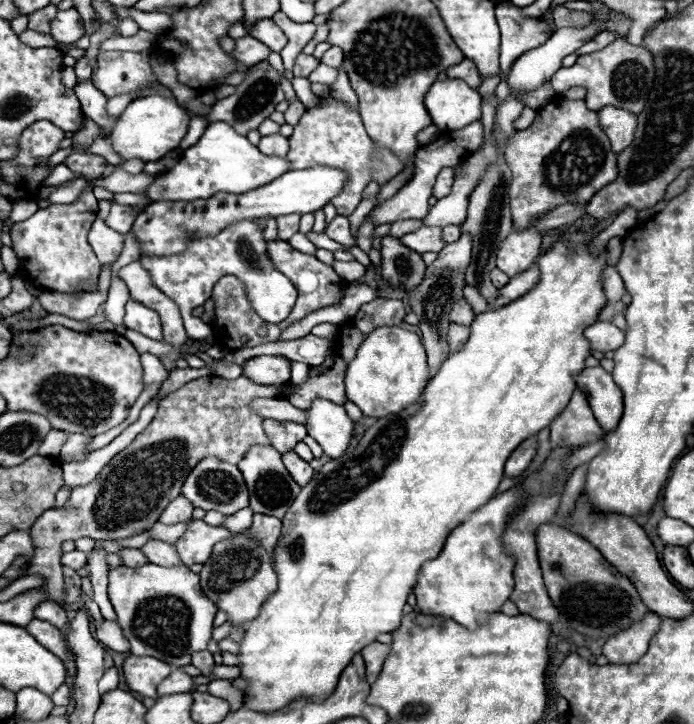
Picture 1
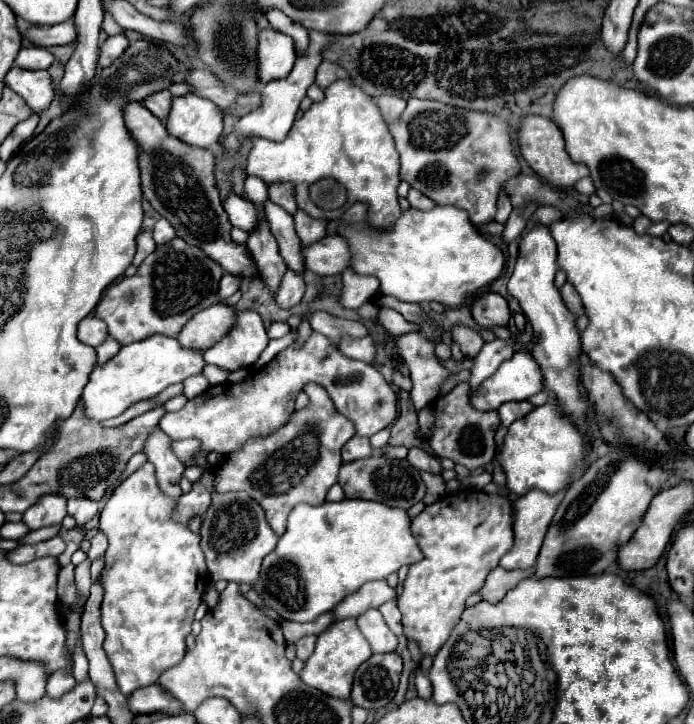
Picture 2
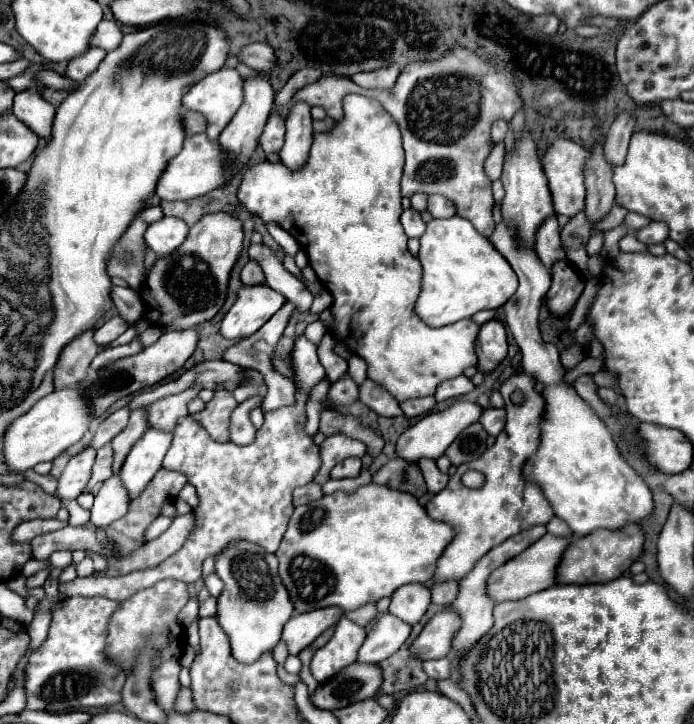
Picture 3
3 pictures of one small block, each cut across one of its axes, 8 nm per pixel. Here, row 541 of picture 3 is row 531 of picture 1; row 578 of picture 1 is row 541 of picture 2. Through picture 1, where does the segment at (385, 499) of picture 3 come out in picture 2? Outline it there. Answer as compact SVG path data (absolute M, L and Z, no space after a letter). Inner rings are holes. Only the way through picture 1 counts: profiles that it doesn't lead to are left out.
M344 498L340 502L324 502L322 506L298 504L288 516L286 532L280 536L276 550L264 558L254 590L262 598L262 602L268 608L276 610L284 620L312 622L320 614L334 610L342 598L356 592L362 584L386 578L400 566L410 566L420 560L422 552L410 532L410 518L398 508L350 498Z

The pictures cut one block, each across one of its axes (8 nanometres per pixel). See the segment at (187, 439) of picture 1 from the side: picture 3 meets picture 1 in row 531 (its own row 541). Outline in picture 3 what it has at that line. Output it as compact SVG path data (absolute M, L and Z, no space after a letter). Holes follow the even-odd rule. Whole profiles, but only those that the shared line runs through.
M160 468L160 472L156 472L156 476L152 478L152 482L144 488L144 492L140 492L140 496L136 496L136 500L130 502L130 510L126 516L122 516L120 520L104 526L104 528L96 528L92 522L84 524L84 526L64 526L56 532L48 532L48 534L40 534L36 536L30 546L34 552L36 560L48 560L48 556L56 550L84 550L84 552L96 552L106 560L112 560L112 556L116 558L128 558L132 556L132 552L136 552L138 548L144 546L144 532L148 530L148 526L152 524L152 520L156 516L160 516L160 508L164 504L170 504L176 500L176 496L180 494L180 488L186 484L186 476L178 474L178 472L170 472Z

